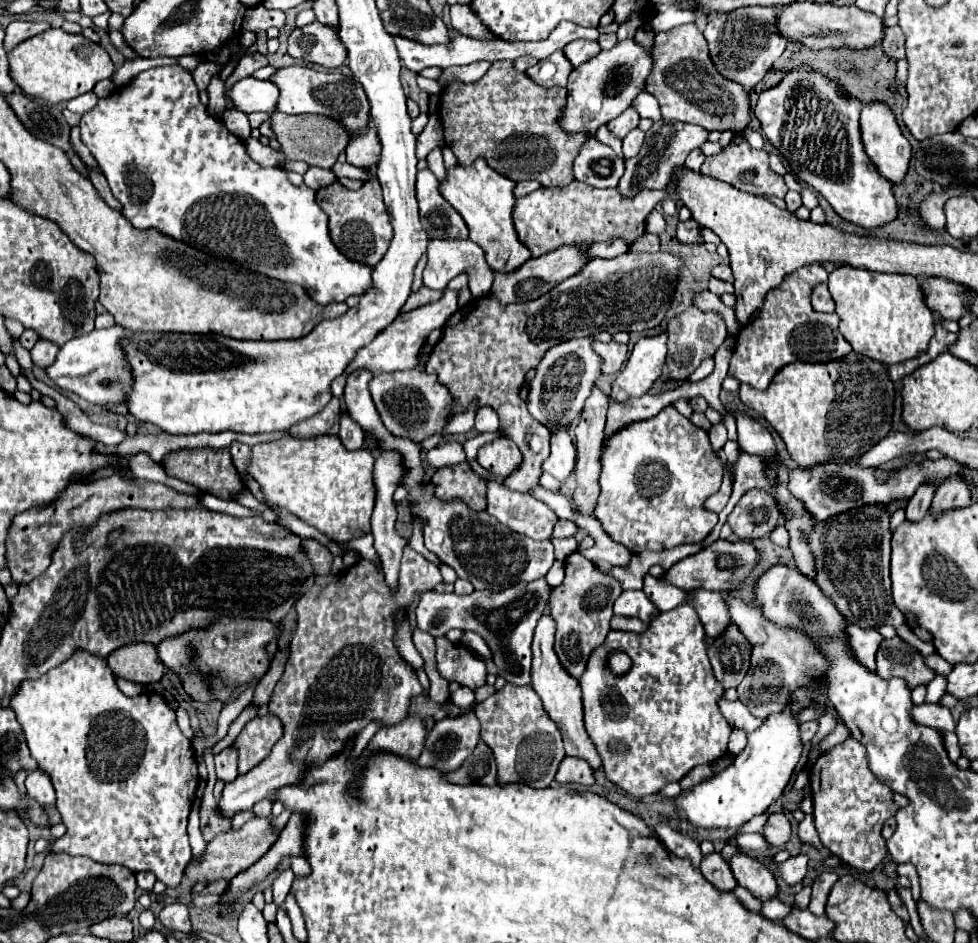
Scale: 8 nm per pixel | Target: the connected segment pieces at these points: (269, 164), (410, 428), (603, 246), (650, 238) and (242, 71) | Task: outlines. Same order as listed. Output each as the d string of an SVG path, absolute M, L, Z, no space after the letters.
M248 138L246 142L248 156L264 168L284 168L284 154L270 146L262 146L256 138Z
M420 368L374 376L370 380L370 394L388 432L394 436L404 436L416 444L434 434L442 434L454 414L452 394L448 388L436 380L436 374L426 374Z
M614 238L614 240L608 240L608 242L600 242L600 244L592 244L584 256L586 258L616 258L620 254L628 252L628 244L620 238Z
M644 234L630 246L630 252L658 252L658 250L660 250L660 238L654 234Z
M248 54L248 56L244 56L244 58L238 62L238 66L236 66L236 70L232 72L232 76L226 80L226 92L228 92L228 88L230 88L232 84L236 84L238 80L242 80L242 78L254 74L256 70L260 70L260 68L264 68L264 66L268 66L266 56L262 56L262 54Z

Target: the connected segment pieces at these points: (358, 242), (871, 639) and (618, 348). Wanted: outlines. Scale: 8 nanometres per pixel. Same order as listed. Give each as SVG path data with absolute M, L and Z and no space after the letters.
M376 178L368 180L356 192L348 190L340 182L334 182L316 192L316 202L330 218L330 238L342 254L346 254L350 260L358 260L370 266L378 264L384 258L384 252L388 250L388 244L392 240L392 226Z
M848 624L846 632L850 636L850 646L854 656L870 670L876 670L876 652L880 650L880 642L884 640L878 630L864 630L860 626Z
M612 340L608 344L596 342L596 344L592 344L592 348L604 360L604 364L602 364L602 372L604 374L616 374L616 372L620 372L622 362L626 360L626 344L620 344L620 342Z

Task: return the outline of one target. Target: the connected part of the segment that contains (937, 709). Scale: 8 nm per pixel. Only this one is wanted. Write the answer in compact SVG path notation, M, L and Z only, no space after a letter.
M924 702L920 706L914 706L912 718L914 718L914 722L918 722L922 726L932 726L932 728L938 728L942 732L952 732L956 727L956 722L950 714L950 708L942 706L940 702L936 702L936 704Z

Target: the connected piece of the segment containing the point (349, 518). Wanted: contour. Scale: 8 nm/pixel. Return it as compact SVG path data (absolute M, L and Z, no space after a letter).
M324 434L310 440L282 438L256 446L232 442L230 452L238 474L254 478L260 484L264 500L300 516L300 520L326 532L332 540L346 542L370 532L376 490L372 482L374 456L366 448L350 452L338 436Z

